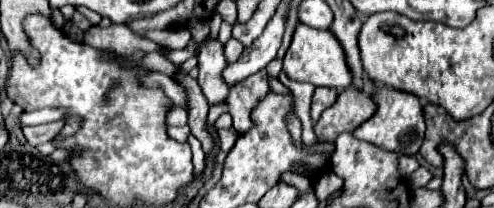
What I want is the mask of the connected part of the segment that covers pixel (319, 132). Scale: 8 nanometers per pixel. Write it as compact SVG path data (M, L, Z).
M347 88L337 96L337 102L329 106L319 122L313 124L313 132L319 142L335 142L341 132L353 132L359 124L371 118L375 104L369 94L357 88Z

